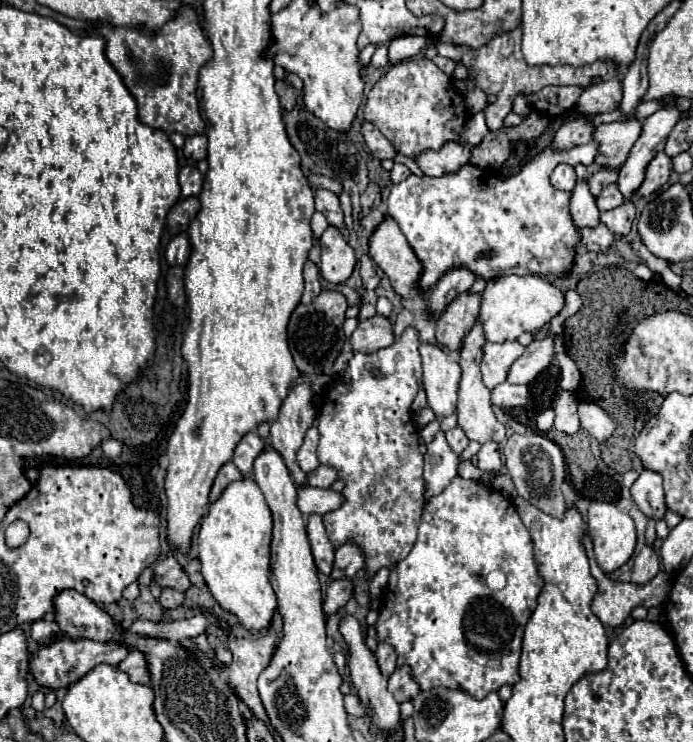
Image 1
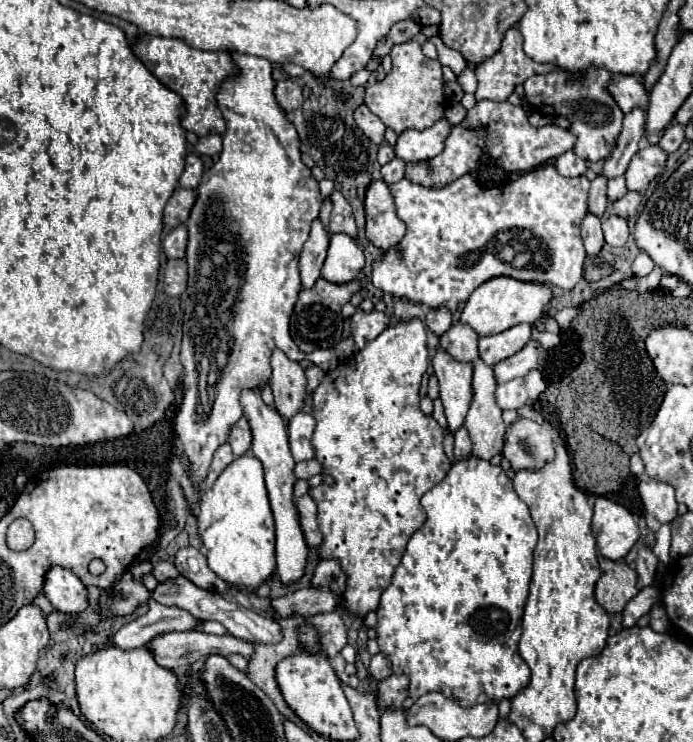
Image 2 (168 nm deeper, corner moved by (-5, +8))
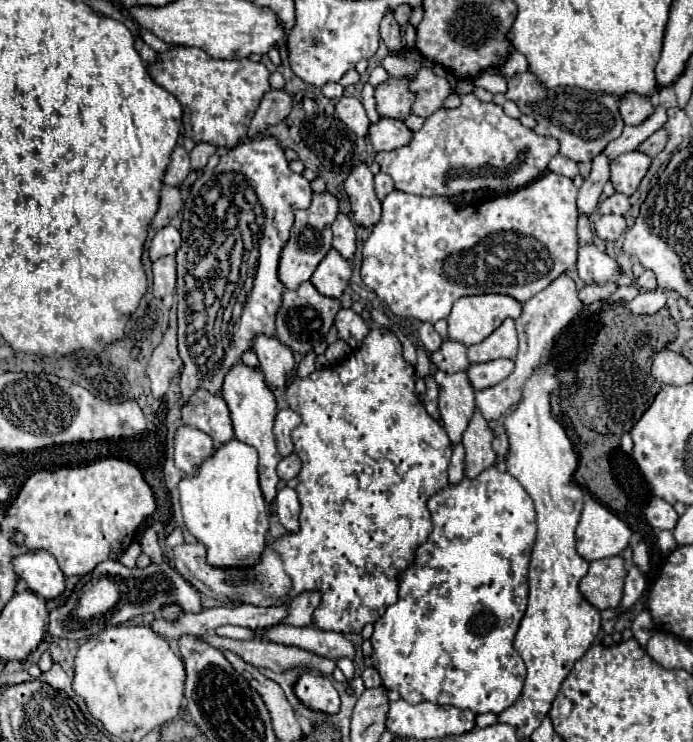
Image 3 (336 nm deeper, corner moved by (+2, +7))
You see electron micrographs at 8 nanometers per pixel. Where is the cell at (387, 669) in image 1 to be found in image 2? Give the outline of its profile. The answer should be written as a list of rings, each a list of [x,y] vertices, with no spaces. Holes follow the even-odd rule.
[[[377,653],[377,655],[371,657],[369,673],[371,673],[373,679],[377,679],[377,681],[383,681],[383,679],[387,679],[387,677],[391,675],[391,671],[389,671],[389,667],[387,667],[387,659],[385,659],[383,653]]]

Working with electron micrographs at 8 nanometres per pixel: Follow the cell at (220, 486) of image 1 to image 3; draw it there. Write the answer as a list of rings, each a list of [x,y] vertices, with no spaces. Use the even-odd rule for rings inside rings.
[[[182,426],[176,430],[176,466],[186,474],[186,476],[196,476],[200,464],[216,452],[214,440],[196,428]]]

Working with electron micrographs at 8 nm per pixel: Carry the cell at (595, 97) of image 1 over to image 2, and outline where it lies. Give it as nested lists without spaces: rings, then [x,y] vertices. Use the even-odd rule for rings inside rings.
[[[617,75],[609,83],[609,93],[623,113],[649,107],[649,93],[645,91],[639,75]]]

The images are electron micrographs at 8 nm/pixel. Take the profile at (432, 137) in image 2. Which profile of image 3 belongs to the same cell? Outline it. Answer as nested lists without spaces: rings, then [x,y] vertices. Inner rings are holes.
[[[382,118],[378,124],[370,124],[368,136],[376,152],[392,152],[412,140],[412,130],[408,130],[408,126],[400,120]]]

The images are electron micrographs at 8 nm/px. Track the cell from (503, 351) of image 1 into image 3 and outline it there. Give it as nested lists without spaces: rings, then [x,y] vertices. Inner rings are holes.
[[[506,318],[486,340],[468,346],[468,360],[490,362],[498,358],[516,358],[516,352],[518,352],[518,336],[514,328],[514,320]]]

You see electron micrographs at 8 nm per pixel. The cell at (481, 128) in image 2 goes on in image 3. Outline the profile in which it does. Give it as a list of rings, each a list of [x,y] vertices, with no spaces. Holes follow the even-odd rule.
[[[466,94],[460,100],[462,104],[458,108],[454,110],[440,108],[432,116],[428,116],[422,130],[414,132],[414,138],[408,146],[392,152],[376,154],[376,162],[380,164],[380,170],[392,176],[396,190],[418,194],[418,196],[454,196],[478,188],[508,192],[536,180],[546,170],[550,158],[558,154],[560,150],[558,140],[540,136],[534,130],[522,126],[520,120],[506,116],[502,106],[494,102],[482,102],[474,94]]]

